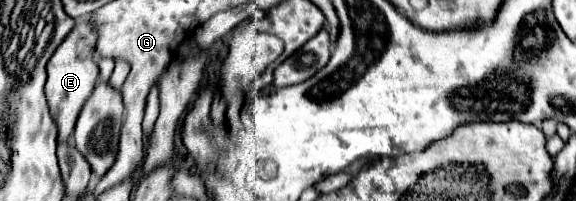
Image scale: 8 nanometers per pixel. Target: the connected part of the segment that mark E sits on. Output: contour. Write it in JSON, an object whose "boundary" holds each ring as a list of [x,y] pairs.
{"boundary":[[[78,19],[76,27],[68,33],[68,37],[60,43],[60,47],[54,51],[54,55],[48,61],[46,99],[48,99],[50,113],[58,125],[58,141],[70,139],[76,119],[78,119],[78,113],[80,113],[82,105],[86,103],[86,99],[94,91],[96,77],[98,77],[98,65],[92,61],[94,45],[96,45],[94,27],[90,25],[88,19]]]}

